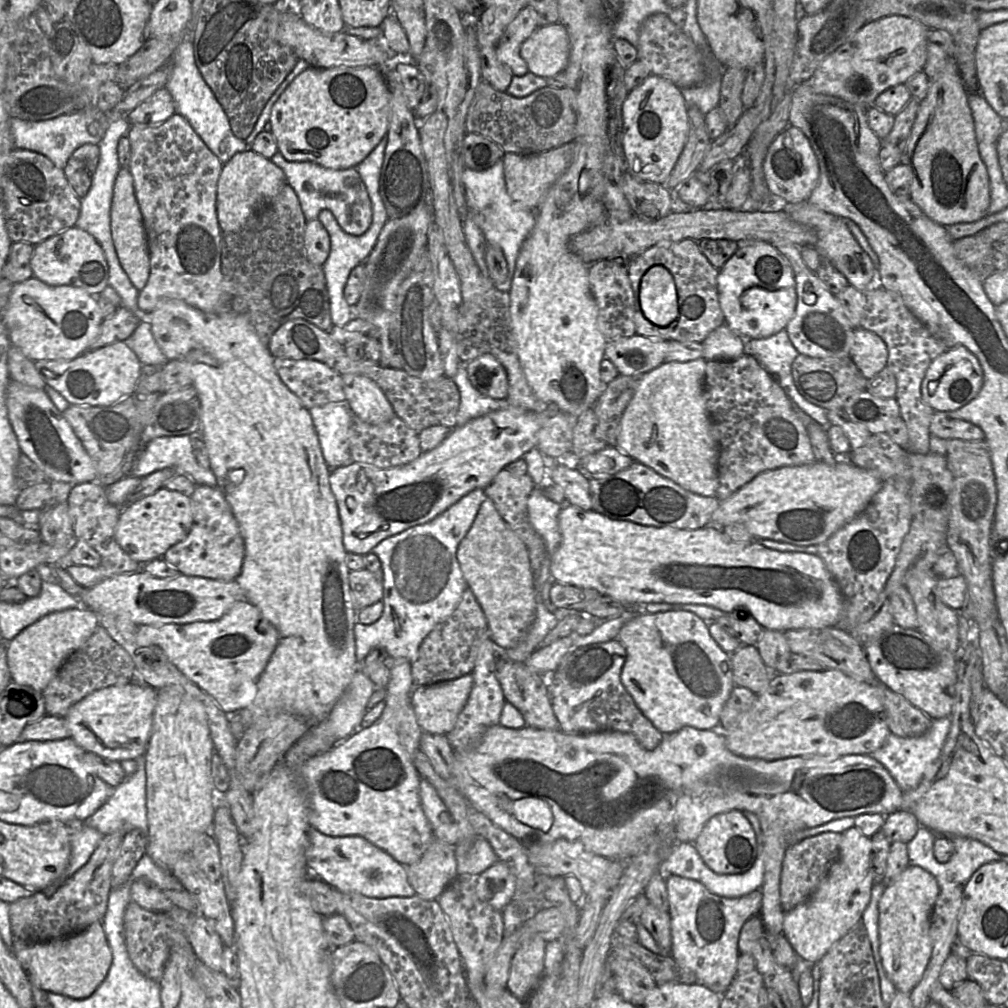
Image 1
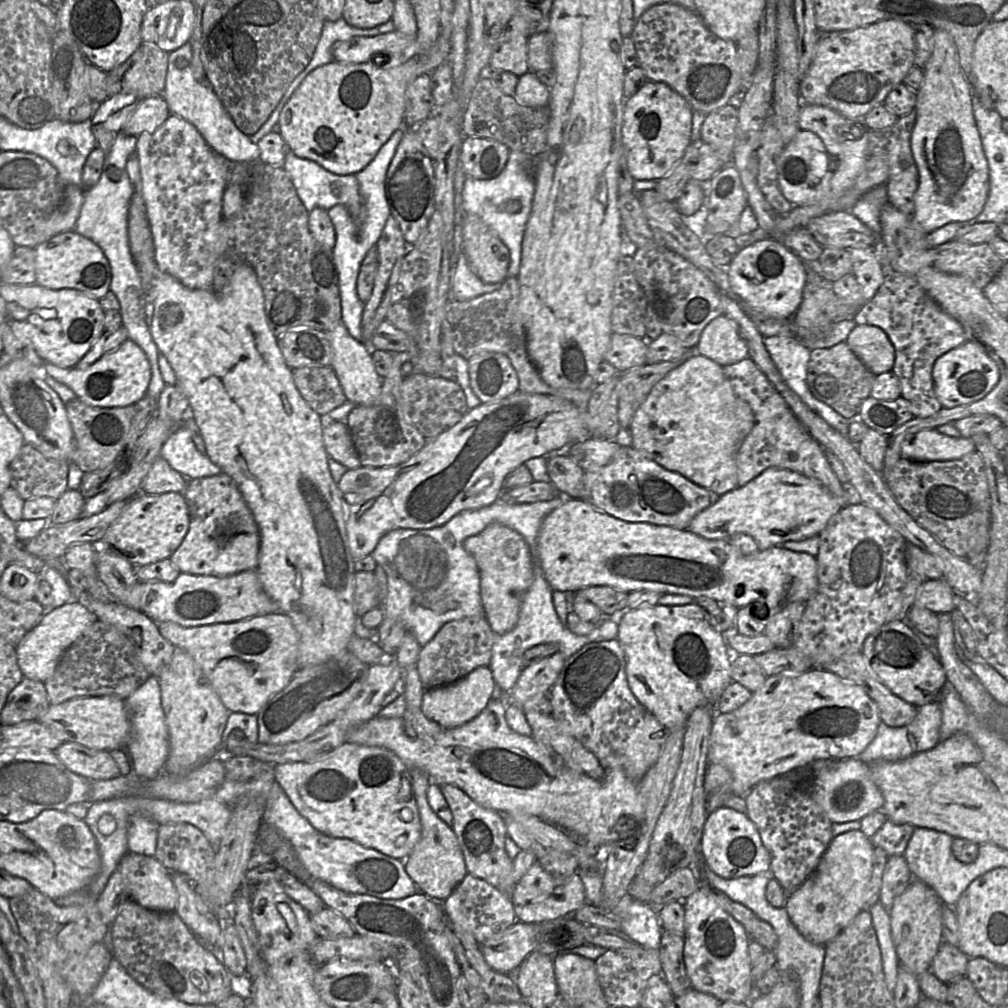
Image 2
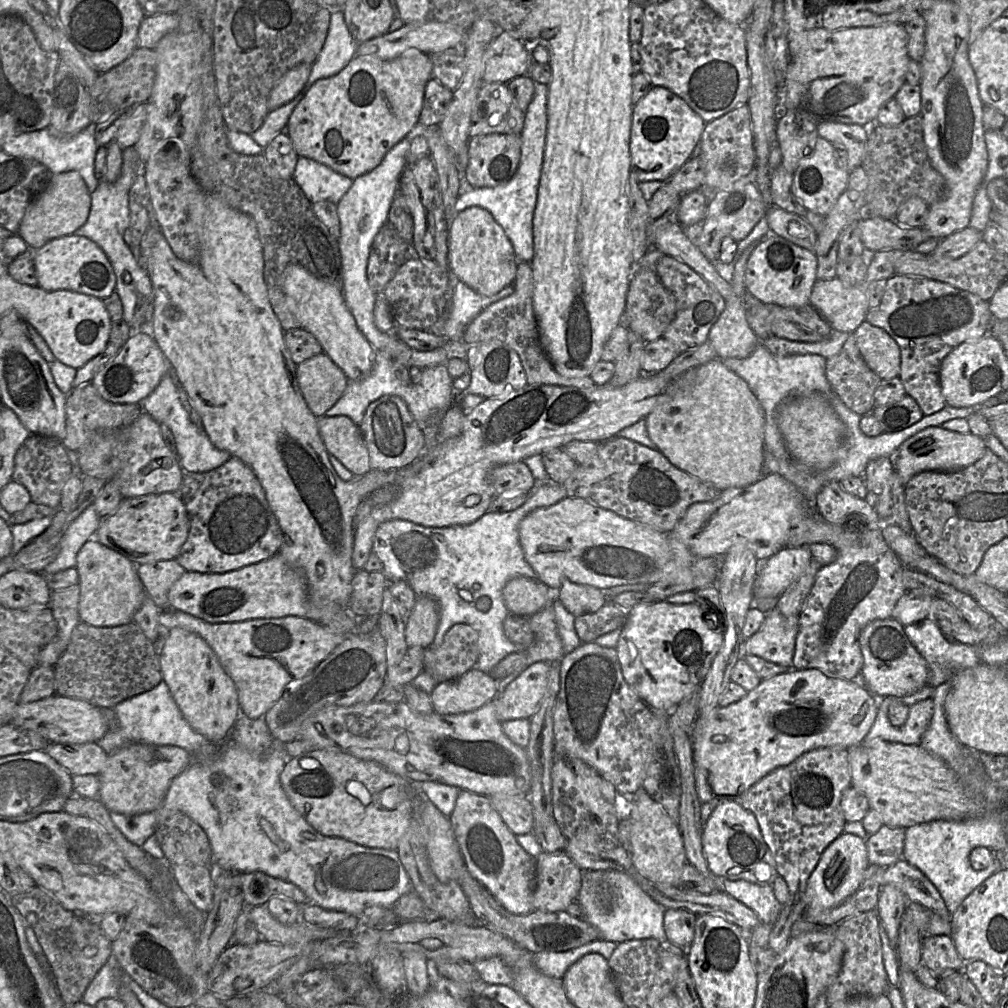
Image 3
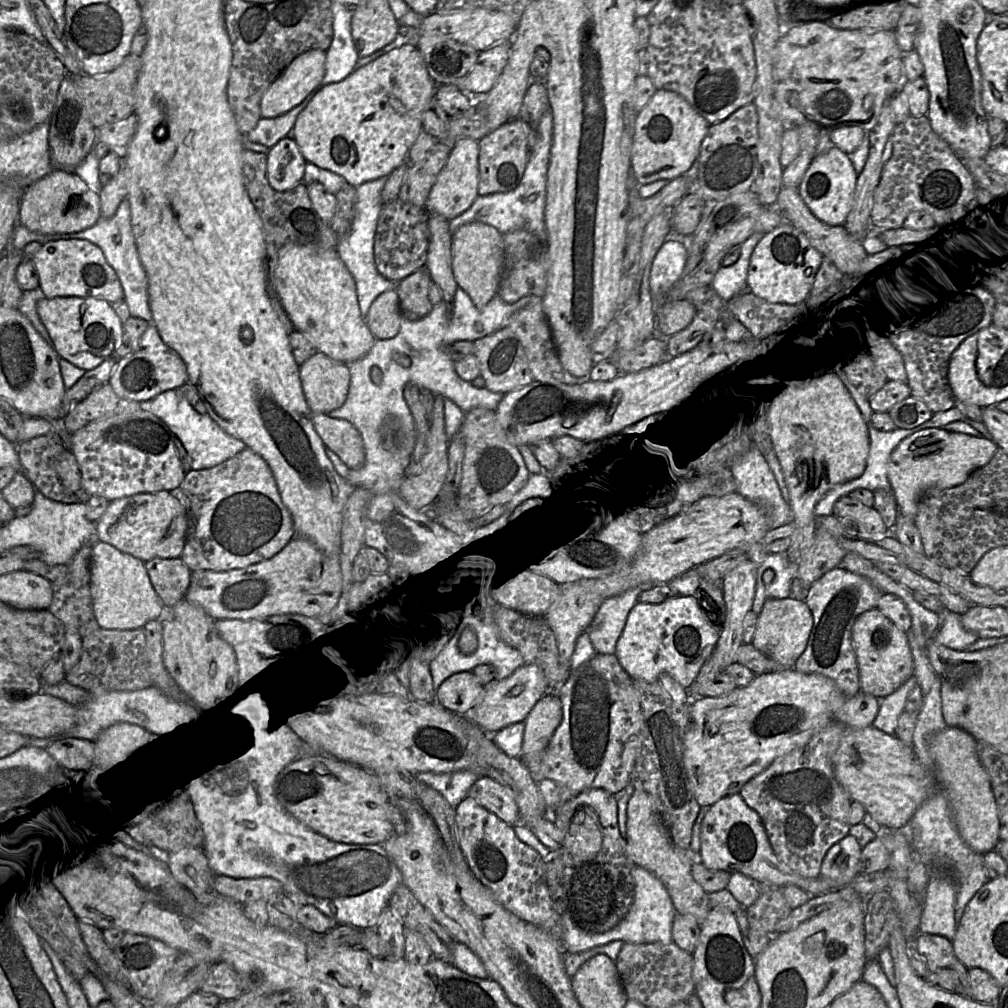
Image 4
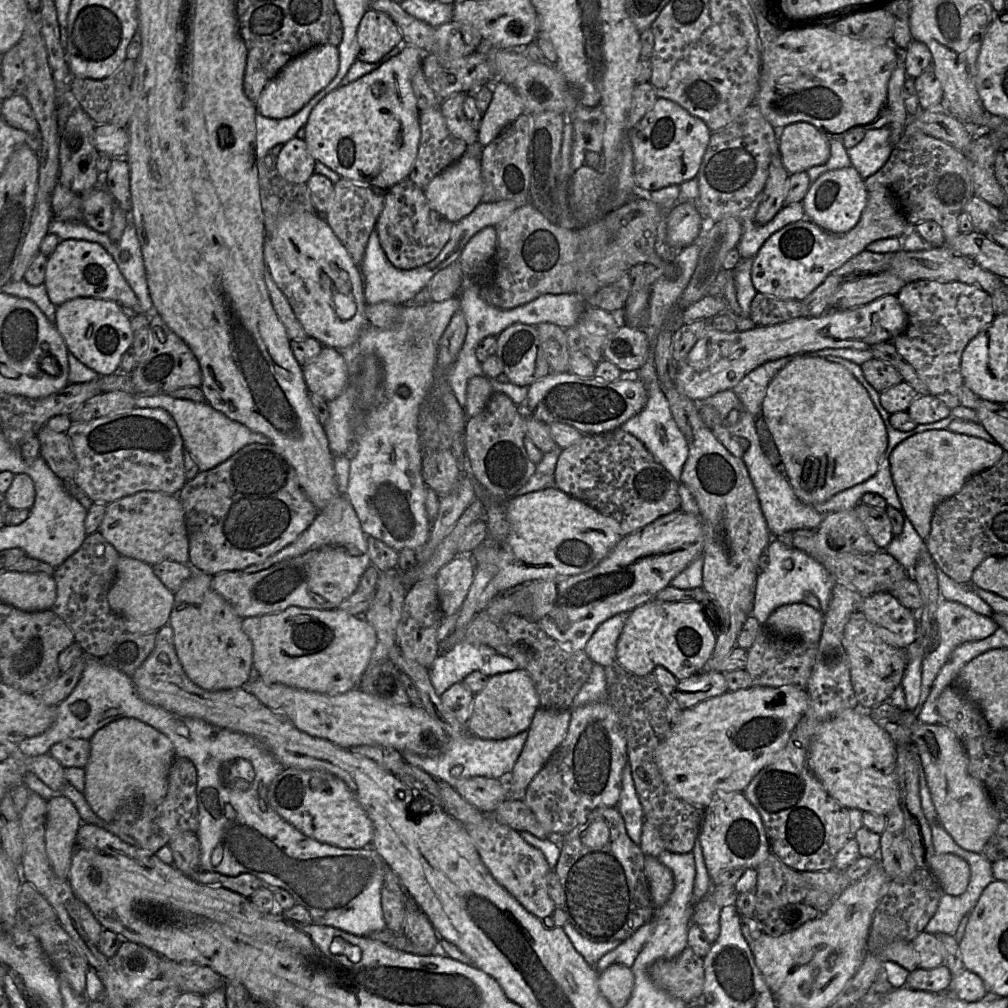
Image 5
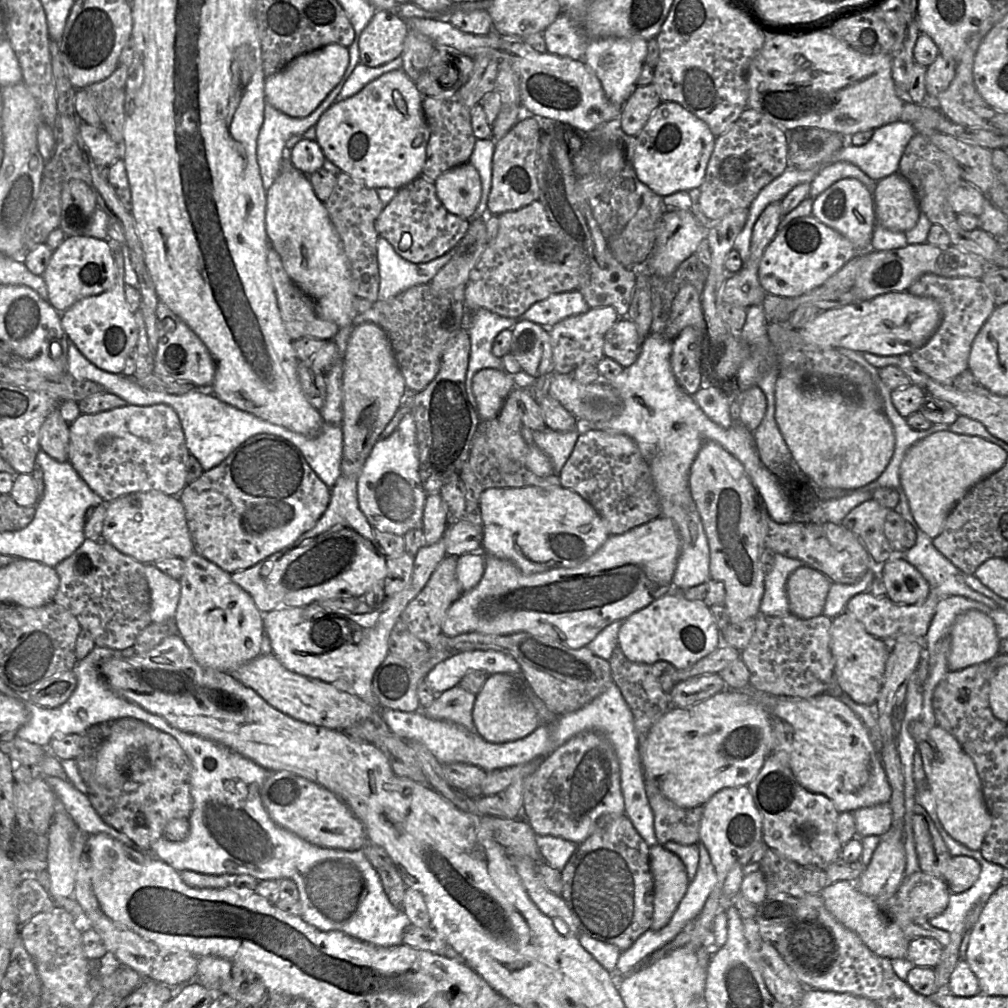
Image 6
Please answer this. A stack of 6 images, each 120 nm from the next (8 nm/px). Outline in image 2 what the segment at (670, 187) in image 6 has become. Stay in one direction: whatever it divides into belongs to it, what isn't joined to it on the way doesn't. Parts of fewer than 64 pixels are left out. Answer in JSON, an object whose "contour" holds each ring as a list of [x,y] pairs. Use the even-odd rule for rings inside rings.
{"contour":[[[649,80],[633,97],[626,100],[622,127],[623,147],[629,171],[635,181],[659,181],[679,163],[691,144],[693,108],[668,84]]]}

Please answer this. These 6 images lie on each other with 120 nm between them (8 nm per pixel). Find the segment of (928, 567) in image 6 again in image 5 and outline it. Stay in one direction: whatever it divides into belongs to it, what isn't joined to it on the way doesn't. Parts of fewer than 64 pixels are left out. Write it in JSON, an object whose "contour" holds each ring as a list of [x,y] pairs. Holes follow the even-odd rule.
{"contour":[[[903,518],[903,529],[900,535],[894,536],[888,546],[883,549],[895,558],[908,572],[912,572],[920,555],[926,550],[923,540],[912,523]],[[937,568],[938,587],[942,599],[961,603],[973,611],[991,617],[992,608],[974,591],[972,584],[959,583]]]}

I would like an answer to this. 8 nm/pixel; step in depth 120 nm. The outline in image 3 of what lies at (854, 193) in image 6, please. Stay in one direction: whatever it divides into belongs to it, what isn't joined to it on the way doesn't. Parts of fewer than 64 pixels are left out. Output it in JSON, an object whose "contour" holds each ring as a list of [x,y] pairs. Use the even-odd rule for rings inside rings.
{"contour":[[[819,136],[812,154],[804,157],[792,174],[792,192],[804,207],[826,216],[845,190],[849,176],[848,169],[838,166],[833,145]]]}

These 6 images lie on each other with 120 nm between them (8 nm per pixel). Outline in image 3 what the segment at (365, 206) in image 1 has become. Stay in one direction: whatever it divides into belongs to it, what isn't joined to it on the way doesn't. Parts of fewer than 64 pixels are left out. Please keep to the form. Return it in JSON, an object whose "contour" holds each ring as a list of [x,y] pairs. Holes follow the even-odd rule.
{"contour":[[[302,156],[298,157],[292,179],[311,203],[325,200],[337,204],[353,182],[326,165]]]}

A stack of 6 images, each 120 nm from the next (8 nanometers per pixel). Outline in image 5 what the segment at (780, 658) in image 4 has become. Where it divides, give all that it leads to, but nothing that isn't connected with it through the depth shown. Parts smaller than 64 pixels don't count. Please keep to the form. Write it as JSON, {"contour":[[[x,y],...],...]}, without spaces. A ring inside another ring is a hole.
{"contour":[[[799,602],[776,608],[763,627],[779,636],[795,637],[809,644],[818,644],[822,625],[823,613]]]}

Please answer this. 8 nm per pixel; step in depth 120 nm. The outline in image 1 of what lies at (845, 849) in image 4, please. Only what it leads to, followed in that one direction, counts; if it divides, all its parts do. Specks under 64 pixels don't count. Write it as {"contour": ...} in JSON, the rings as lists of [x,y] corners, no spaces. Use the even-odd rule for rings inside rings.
{"contour":[[[852,826],[843,832],[838,859],[807,900],[784,912],[783,935],[798,956],[816,963],[862,919],[874,885],[871,838]]]}

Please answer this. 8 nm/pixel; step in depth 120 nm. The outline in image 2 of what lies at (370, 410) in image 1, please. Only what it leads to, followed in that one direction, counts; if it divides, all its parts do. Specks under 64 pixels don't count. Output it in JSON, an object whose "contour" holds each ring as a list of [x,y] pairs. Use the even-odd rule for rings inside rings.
{"contour":[[[342,322],[338,323],[327,334],[333,350],[331,367],[339,379],[347,400],[356,406],[375,405],[382,393],[383,378],[376,372],[372,352],[363,342],[352,337]]]}

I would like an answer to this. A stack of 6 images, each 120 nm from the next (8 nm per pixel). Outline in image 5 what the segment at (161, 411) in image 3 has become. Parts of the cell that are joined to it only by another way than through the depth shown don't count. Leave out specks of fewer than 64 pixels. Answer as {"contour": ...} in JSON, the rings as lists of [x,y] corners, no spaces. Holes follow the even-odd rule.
{"contour":[[[168,394],[143,396],[132,395],[138,408],[162,408],[174,419],[184,444],[200,471],[210,470],[225,462],[241,448],[254,444],[270,444],[269,439],[247,428],[245,425],[228,418],[210,404],[175,398]]]}

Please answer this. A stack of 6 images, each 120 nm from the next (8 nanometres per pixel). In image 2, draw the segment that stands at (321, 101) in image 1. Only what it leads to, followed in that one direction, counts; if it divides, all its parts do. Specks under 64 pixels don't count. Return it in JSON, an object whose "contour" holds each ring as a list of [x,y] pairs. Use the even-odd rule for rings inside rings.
{"contour":[[[438,36],[429,50],[422,51],[406,62],[387,69],[371,64],[331,62],[311,71],[301,82],[282,108],[277,121],[278,131],[297,157],[312,160],[327,171],[337,175],[357,174],[377,155],[391,135],[403,128],[406,108],[405,92],[409,84],[423,74],[431,74],[441,64],[448,62],[451,43]]]}

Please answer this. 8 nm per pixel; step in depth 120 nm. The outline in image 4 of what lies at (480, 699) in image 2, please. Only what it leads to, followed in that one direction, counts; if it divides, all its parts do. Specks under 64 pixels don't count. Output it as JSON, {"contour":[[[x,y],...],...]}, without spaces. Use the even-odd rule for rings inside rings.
{"contour":[[[460,672],[445,679],[435,691],[435,702],[442,708],[460,715],[469,715],[481,699],[485,686],[480,684],[472,672]]]}

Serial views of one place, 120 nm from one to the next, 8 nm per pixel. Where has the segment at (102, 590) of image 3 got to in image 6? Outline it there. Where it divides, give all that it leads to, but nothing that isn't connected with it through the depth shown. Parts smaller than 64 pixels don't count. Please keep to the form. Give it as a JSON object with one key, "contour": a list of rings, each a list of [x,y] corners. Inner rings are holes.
{"contour":[[[145,564],[144,574],[150,591],[152,623],[173,618],[180,599],[180,581],[161,572],[154,564]]]}

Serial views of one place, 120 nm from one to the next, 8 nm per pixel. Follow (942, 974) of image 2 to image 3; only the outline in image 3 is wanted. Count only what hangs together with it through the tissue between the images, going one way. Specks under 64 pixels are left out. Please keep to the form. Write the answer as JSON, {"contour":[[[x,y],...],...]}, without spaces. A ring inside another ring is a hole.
{"contour":[[[924,935],[921,960],[937,978],[946,971],[962,971],[965,965],[948,935]]]}

